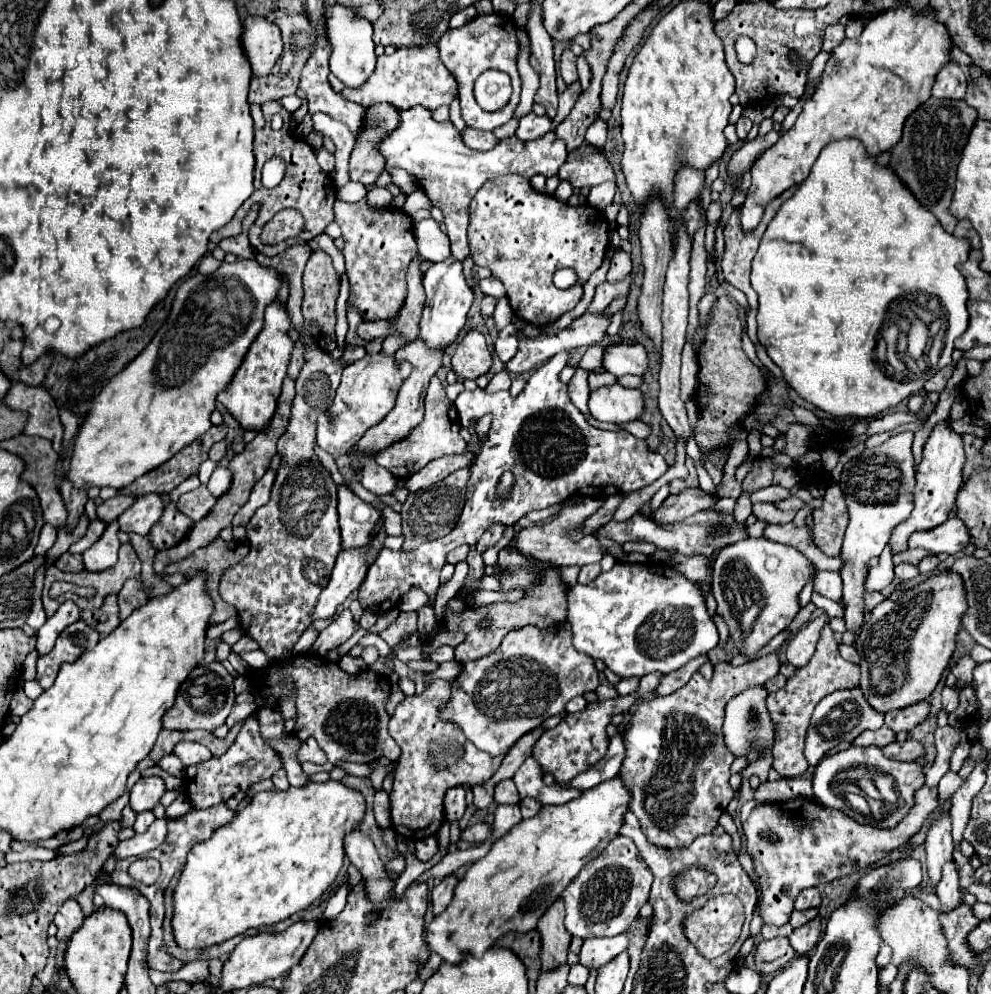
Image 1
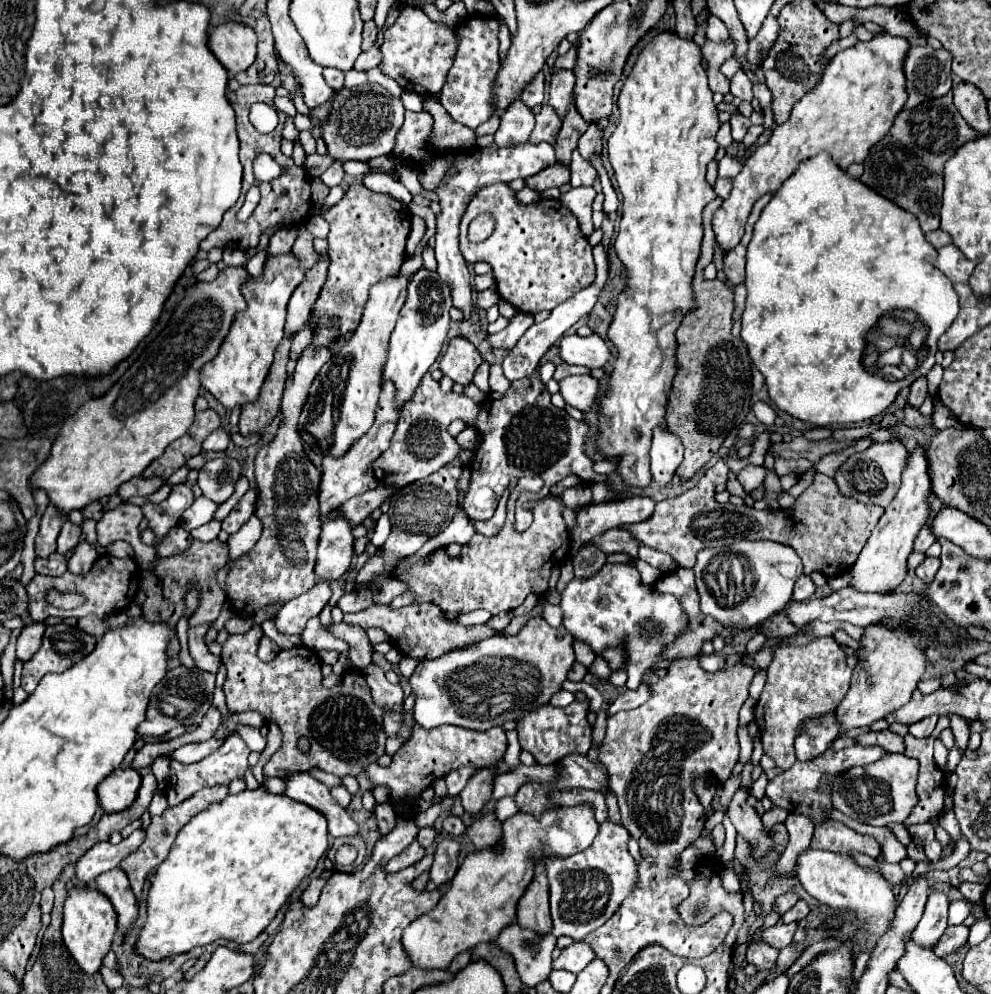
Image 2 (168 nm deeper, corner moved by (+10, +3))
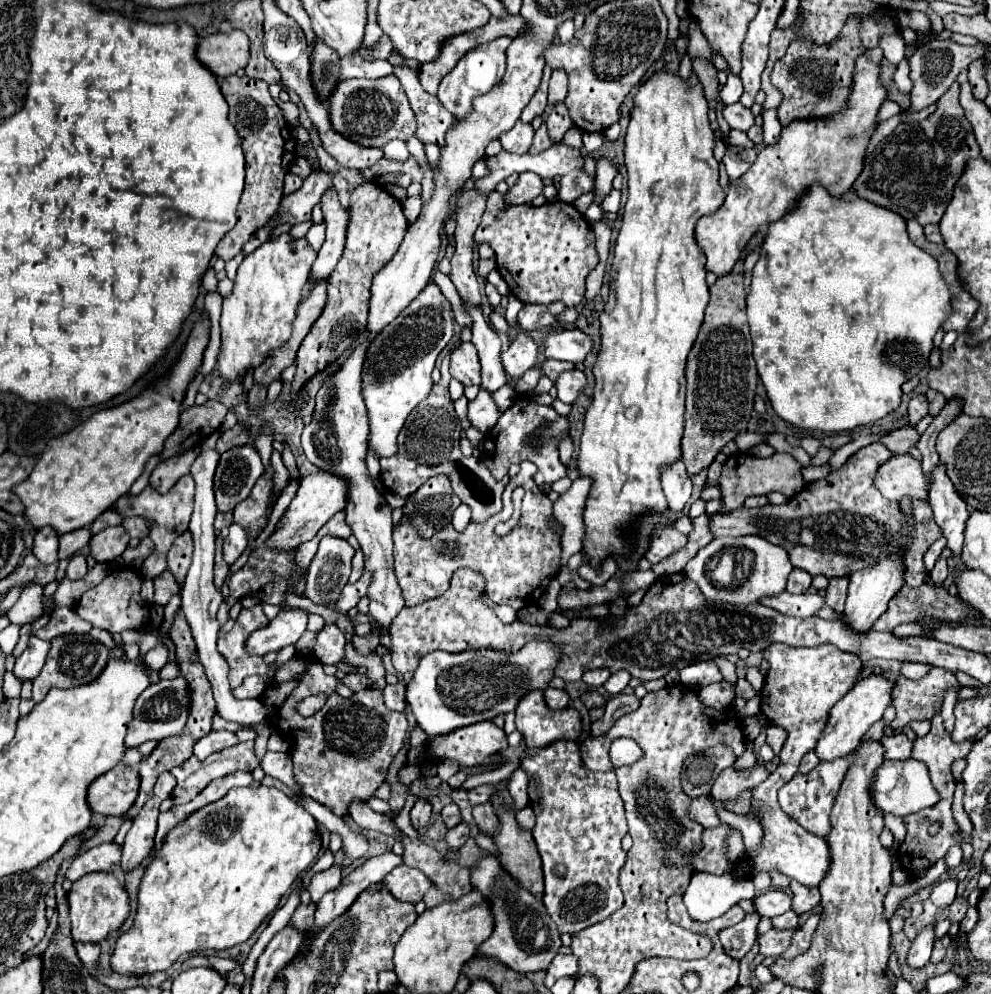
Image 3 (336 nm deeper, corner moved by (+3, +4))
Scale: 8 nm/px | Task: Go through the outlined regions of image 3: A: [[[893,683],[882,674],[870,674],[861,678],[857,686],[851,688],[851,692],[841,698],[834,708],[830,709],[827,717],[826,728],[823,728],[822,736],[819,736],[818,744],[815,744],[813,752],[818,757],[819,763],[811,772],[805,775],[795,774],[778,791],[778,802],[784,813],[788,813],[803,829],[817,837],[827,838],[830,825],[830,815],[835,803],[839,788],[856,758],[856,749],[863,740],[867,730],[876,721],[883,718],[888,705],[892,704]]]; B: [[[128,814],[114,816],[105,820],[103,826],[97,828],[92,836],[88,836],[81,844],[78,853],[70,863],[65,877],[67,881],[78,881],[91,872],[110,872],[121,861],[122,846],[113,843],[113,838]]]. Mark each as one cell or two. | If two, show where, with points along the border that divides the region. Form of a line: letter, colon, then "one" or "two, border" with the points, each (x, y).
A: two, border (854, 751), (833, 760), (819, 762)
B: two, border (112, 842), (99, 843), (77, 854)

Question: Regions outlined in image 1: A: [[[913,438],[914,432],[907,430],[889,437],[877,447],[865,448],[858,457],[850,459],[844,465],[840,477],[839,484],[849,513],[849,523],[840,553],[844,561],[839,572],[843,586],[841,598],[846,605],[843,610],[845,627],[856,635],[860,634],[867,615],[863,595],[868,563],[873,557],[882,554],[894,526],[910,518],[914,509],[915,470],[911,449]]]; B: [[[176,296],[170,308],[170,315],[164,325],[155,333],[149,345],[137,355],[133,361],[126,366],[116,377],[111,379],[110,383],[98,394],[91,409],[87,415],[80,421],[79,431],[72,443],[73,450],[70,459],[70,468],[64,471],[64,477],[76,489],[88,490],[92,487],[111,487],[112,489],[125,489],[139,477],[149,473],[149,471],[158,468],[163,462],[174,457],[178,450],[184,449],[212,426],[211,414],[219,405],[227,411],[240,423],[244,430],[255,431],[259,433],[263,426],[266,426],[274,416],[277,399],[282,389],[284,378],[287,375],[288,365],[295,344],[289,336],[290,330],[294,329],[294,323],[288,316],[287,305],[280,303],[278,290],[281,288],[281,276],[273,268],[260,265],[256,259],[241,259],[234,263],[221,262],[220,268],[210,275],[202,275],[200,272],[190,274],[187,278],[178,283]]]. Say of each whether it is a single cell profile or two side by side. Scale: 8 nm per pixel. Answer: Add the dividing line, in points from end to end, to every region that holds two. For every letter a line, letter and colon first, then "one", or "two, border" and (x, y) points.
A: one
B: two, border (276, 299), (264, 308), (261, 328), (226, 386), (216, 395), (218, 405)

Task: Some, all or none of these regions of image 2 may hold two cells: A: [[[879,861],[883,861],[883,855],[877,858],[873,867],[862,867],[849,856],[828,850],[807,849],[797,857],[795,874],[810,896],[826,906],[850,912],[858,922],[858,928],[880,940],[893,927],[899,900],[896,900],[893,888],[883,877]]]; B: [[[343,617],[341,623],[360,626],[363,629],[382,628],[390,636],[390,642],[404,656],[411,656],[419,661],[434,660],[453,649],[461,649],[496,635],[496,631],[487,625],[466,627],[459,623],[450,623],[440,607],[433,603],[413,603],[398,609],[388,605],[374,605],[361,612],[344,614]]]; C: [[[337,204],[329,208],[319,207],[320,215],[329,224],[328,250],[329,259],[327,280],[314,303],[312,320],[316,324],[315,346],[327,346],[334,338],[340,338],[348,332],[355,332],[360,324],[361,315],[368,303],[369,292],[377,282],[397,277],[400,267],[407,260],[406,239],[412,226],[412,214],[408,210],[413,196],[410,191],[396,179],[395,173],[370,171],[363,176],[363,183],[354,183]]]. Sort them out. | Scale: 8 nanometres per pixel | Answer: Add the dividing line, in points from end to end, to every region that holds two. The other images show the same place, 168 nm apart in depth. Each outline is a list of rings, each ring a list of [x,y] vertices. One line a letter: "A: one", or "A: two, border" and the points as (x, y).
A: one
B: one
C: two, border (363, 182), (369, 189), (387, 193), (406, 205)

